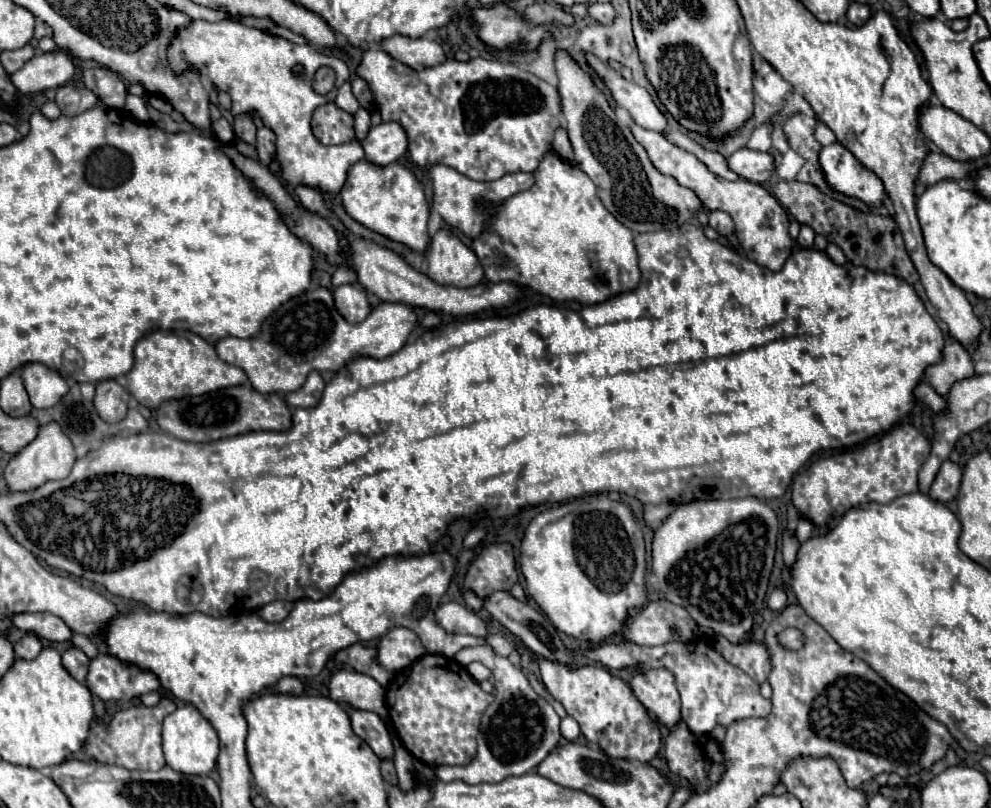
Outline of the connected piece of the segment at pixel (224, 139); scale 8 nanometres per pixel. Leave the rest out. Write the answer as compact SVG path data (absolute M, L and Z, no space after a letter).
M221 117L219 121L213 121L211 131L213 131L213 135L215 135L221 143L235 143L235 135L233 135L233 129L231 129L231 125L227 123L227 119Z

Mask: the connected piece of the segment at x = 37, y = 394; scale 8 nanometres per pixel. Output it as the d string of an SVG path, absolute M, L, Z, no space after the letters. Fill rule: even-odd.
M25 363L21 377L33 407L53 407L69 391L65 379L43 363Z

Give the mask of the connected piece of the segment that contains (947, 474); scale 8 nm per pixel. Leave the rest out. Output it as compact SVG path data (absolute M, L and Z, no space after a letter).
M945 461L931 485L929 497L937 499L939 503L949 503L957 497L959 483L961 483L961 467L957 463Z

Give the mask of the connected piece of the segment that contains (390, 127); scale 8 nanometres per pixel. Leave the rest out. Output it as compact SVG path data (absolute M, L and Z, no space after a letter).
M381 123L371 127L363 141L365 159L375 165L389 165L407 151L407 135L399 123Z

